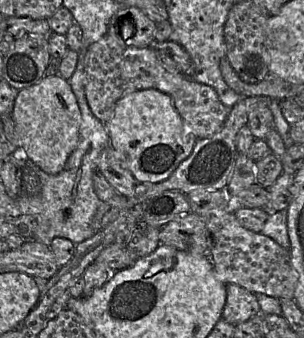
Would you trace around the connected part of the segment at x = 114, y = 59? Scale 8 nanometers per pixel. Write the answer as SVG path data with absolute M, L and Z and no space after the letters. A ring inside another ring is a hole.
M105 35L88 47L85 55L85 96L91 112L102 123L106 124L111 119L117 101L124 95L149 88L171 97L185 125L197 139L210 137L218 132L230 109L220 101L212 87L166 70L152 46L125 46Z

